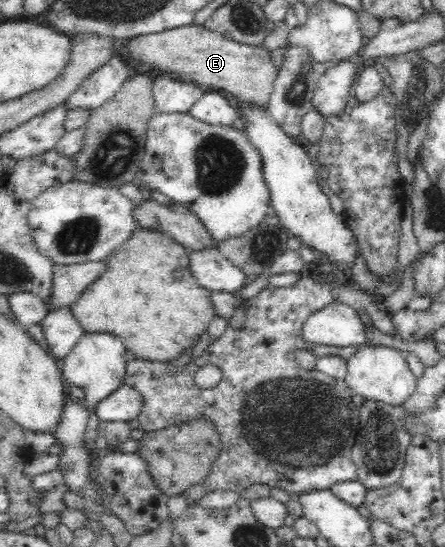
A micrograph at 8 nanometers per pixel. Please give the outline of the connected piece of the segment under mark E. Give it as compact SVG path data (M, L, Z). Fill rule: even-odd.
M185 25L161 31L161 33L137 35L137 37L128 40L125 43L125 51L127 51L129 59L153 67L156 73L167 75L167 77L175 78L181 82L193 82L204 91L225 90L236 99L255 102L259 106L268 105L274 83L278 77L278 72L271 62L269 51L259 46L238 43L216 33L216 31L206 29L204 25Z

